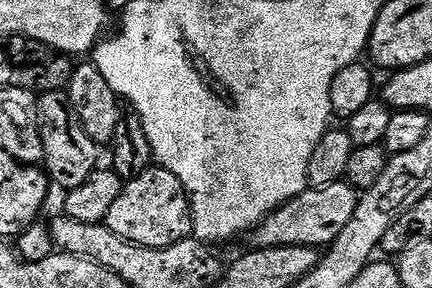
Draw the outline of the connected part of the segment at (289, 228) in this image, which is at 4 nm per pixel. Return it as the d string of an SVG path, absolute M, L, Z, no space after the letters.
M347 180L330 183L321 189L311 187L298 197L291 197L273 213L269 213L254 230L255 244L259 248L278 247L279 245L311 245L313 247L331 246L338 235L342 235L342 227L354 219L354 211L360 202L357 190Z

